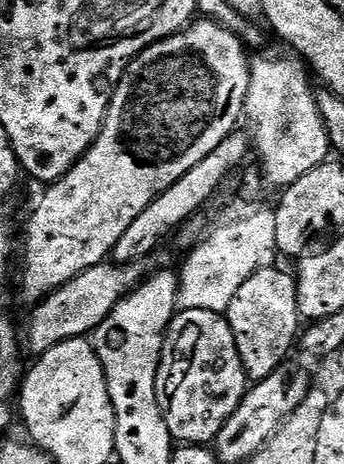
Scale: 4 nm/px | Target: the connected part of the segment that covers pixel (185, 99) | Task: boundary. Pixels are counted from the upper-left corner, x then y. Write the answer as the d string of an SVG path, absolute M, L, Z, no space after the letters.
M199 17L176 35L158 39L132 59L115 87L101 133L71 170L44 190L47 192L27 219L23 268L19 271L19 295L27 305L38 303L61 285L73 281L73 277L85 273L85 269L104 262L114 252L125 229L133 225L133 220L158 195L165 193L169 185L189 173L193 165L205 161L205 157L240 126L251 80L249 54L243 42L234 31L214 19Z

